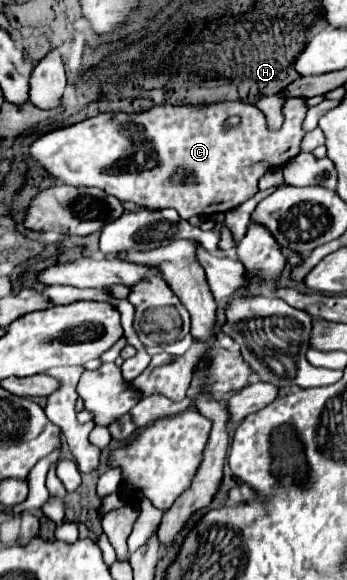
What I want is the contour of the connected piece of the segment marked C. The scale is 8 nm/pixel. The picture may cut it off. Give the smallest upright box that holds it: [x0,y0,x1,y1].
[28,99,306,219]

